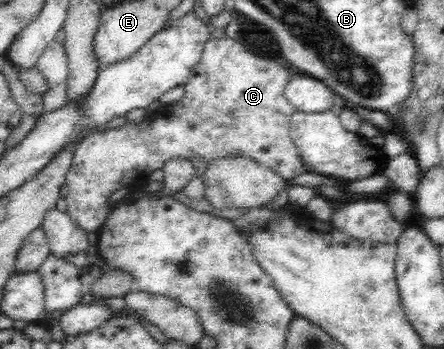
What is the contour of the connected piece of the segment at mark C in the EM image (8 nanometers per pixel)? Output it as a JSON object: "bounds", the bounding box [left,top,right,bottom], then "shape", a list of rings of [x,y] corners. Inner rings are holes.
{"bounds":[65,38,308,235],"shape":[[[210,38],[205,43],[199,62],[193,66],[184,84],[184,95],[176,103],[169,105],[166,114],[162,109],[159,116],[155,116],[149,124],[144,119],[136,125],[127,121],[118,129],[106,128],[103,132],[91,133],[77,144],[65,180],[68,188],[68,216],[83,231],[96,235],[109,214],[108,199],[113,192],[131,185],[133,181],[154,170],[162,169],[165,163],[175,157],[192,160],[195,156],[202,156],[210,161],[227,155],[245,155],[277,171],[284,179],[292,179],[308,172],[290,135],[290,120],[296,109],[285,98],[284,88],[292,73],[273,60],[265,62],[265,58],[249,52],[237,39]]]}

